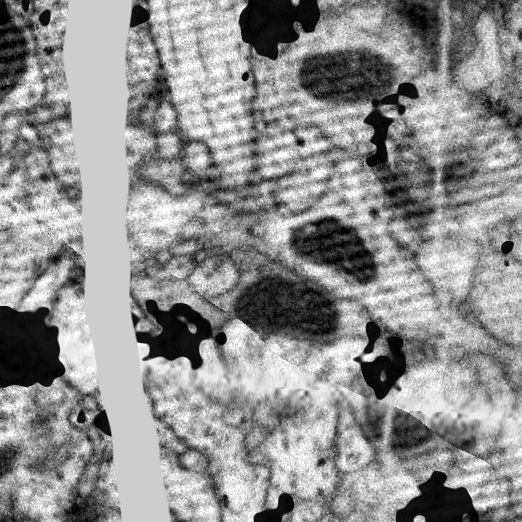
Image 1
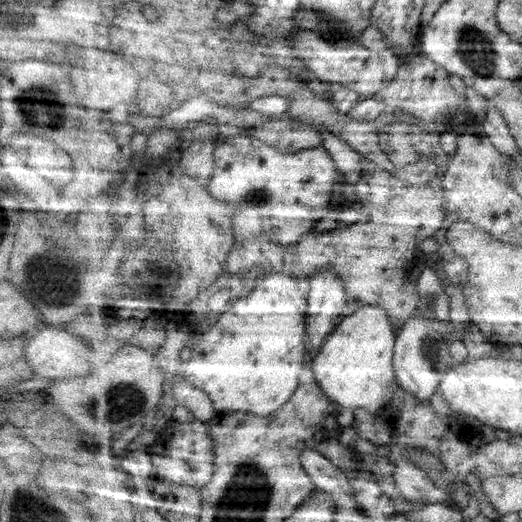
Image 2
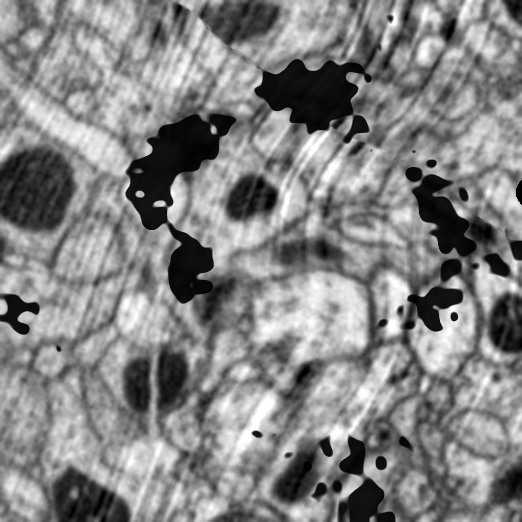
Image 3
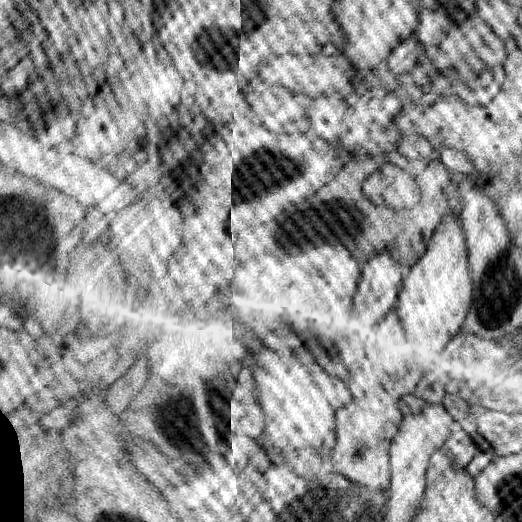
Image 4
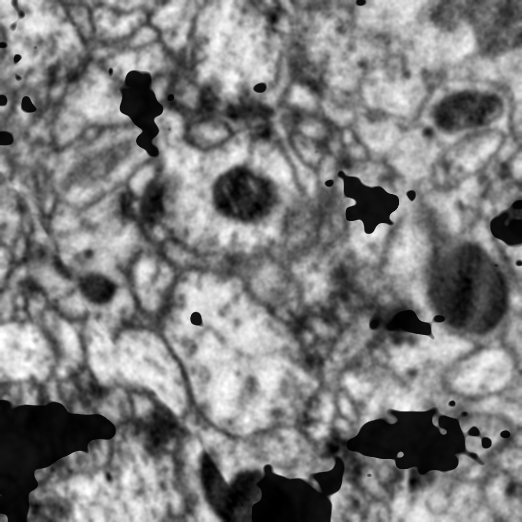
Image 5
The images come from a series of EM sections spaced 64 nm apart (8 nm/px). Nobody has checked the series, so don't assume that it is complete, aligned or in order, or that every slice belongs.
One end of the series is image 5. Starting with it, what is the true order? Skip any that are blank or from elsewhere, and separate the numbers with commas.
5, 2, 3, 4, 1

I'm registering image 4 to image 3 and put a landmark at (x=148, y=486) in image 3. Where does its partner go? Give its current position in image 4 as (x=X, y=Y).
(x=219, y=520)

